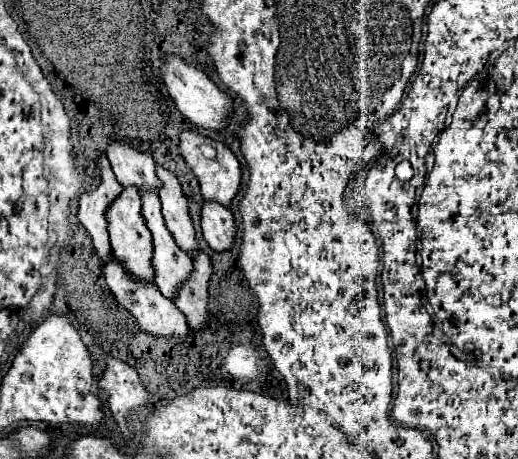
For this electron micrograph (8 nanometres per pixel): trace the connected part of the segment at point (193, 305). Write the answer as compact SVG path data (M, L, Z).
M195 251L191 259L193 271L189 279L179 287L173 303L187 317L189 327L201 329L201 325L205 323L203 311L207 309L207 283L211 277L211 259L203 251Z

